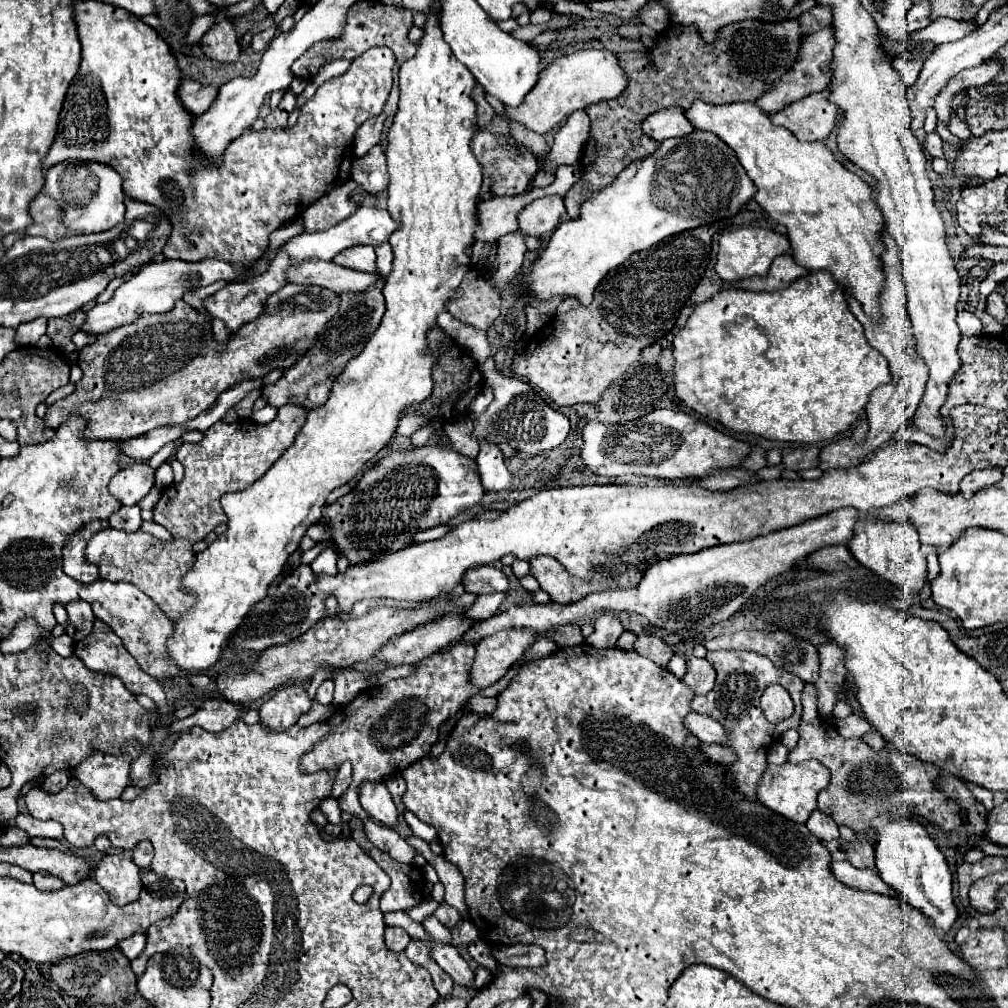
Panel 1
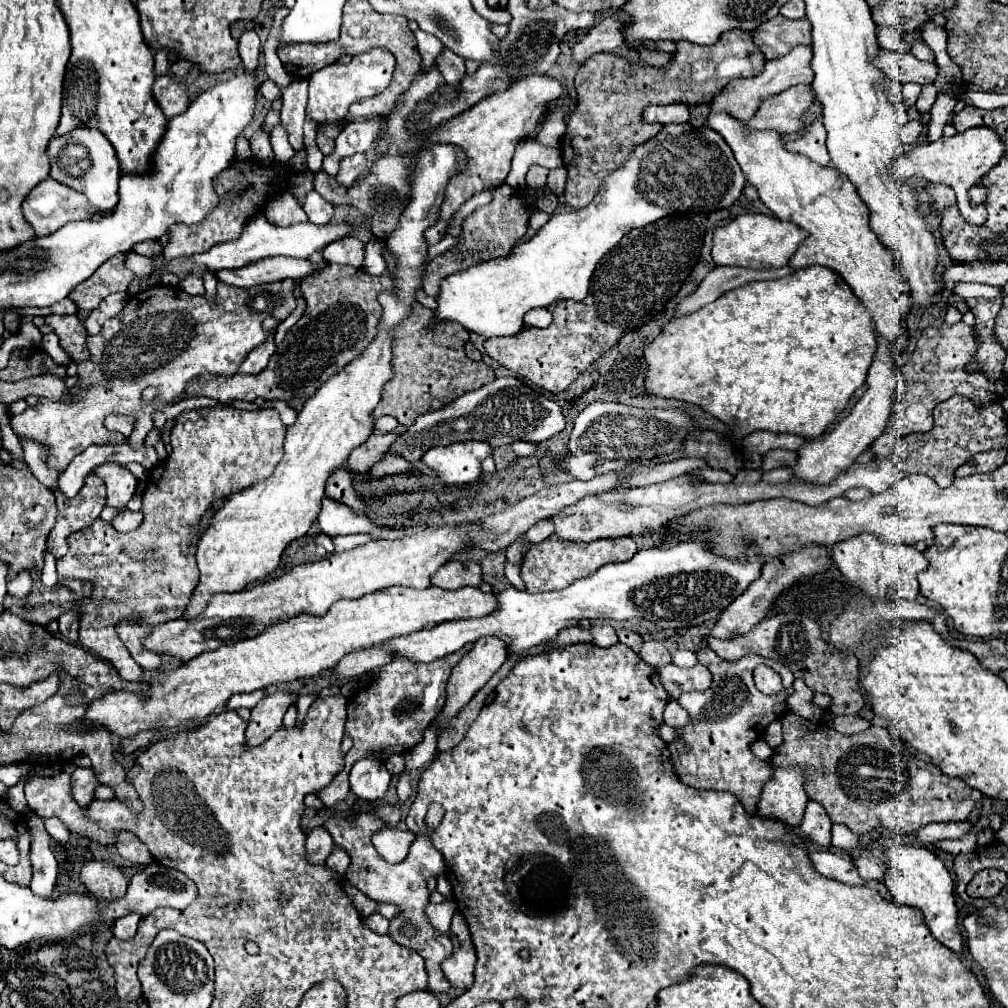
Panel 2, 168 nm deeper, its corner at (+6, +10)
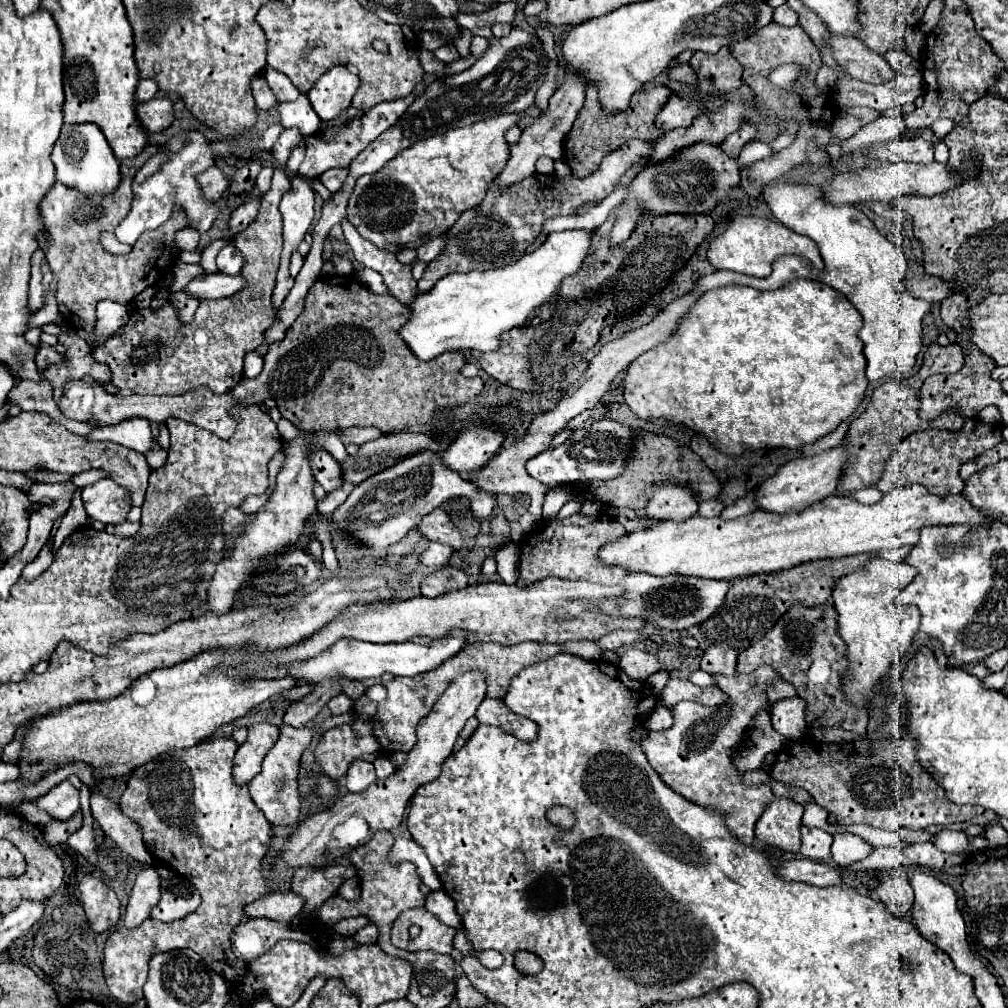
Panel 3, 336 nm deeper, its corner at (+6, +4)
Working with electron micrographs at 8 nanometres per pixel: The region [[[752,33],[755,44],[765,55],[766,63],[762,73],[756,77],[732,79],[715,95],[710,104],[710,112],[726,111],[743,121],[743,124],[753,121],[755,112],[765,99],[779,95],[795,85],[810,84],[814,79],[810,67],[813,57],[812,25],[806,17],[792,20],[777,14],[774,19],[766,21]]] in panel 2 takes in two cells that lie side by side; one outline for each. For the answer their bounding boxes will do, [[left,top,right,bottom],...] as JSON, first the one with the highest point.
[[752,14,812,60],[710,44,814,124]]

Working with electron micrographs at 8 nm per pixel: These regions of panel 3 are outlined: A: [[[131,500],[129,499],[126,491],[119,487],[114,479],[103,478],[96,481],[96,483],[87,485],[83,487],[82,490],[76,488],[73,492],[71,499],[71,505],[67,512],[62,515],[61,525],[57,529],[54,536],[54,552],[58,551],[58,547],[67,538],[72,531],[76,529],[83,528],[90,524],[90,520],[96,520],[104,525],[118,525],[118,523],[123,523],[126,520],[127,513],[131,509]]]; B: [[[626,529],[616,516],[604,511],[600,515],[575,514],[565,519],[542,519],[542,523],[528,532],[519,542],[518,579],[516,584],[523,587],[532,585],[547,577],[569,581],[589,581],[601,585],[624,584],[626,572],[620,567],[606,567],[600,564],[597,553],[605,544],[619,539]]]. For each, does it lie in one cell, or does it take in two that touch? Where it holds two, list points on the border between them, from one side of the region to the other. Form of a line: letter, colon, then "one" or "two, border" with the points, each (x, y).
A: two, border (82, 490), (81, 502), (86, 515), (90, 519)
B: one

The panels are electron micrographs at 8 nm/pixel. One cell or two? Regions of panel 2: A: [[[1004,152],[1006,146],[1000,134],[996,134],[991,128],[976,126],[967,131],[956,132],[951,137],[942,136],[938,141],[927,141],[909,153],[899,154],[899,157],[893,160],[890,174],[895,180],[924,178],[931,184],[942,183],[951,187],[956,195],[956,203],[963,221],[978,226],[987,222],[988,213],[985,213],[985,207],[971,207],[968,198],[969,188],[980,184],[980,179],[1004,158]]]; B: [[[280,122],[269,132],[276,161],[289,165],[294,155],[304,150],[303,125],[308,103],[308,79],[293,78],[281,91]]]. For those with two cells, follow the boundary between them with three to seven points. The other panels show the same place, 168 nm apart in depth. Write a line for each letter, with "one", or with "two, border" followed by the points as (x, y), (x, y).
A: one
B: two, border (281, 122), (288, 136), (287, 141), (296, 152)

